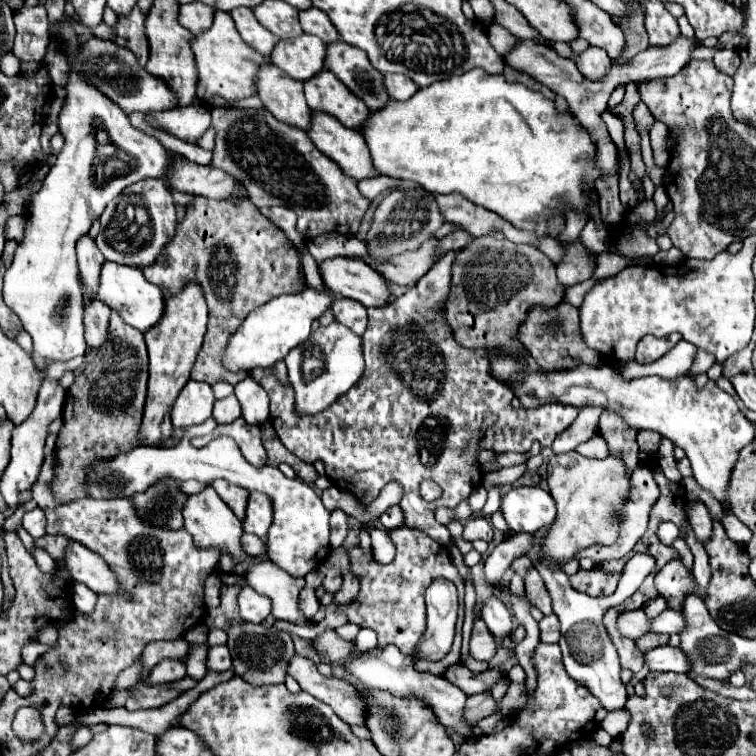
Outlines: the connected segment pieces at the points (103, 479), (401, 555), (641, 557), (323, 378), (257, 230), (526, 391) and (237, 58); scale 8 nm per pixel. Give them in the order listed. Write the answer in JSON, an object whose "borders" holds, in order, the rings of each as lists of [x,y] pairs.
{"borders":[[[[216,437],[214,441],[210,441],[206,447],[196,449],[192,447],[188,441],[180,441],[176,447],[146,447],[146,445],[138,445],[132,447],[128,453],[120,453],[114,455],[112,459],[96,459],[92,463],[92,467],[88,469],[86,475],[86,493],[92,499],[132,499],[136,493],[146,491],[148,487],[152,487],[152,483],[156,483],[158,479],[176,479],[176,481],[200,481],[200,483],[214,483],[216,479],[224,479],[228,483],[234,483],[238,487],[244,487],[248,491],[260,491],[264,495],[270,497],[272,507],[274,507],[274,521],[268,529],[268,557],[284,571],[288,571],[292,577],[304,577],[308,571],[316,569],[318,565],[322,565],[322,561],[328,557],[330,553],[330,511],[324,507],[320,495],[304,481],[300,479],[288,479],[282,475],[282,471],[278,467],[254,467],[250,465],[240,449],[236,447],[236,443],[230,437]]],[[[398,527],[390,531],[390,537],[396,545],[396,559],[390,565],[380,565],[374,561],[372,555],[366,555],[360,547],[350,551],[350,561],[352,561],[352,573],[358,575],[360,579],[360,593],[358,597],[348,603],[348,605],[338,605],[338,609],[346,611],[348,621],[356,623],[360,627],[370,627],[376,629],[378,633],[378,647],[384,647],[388,643],[394,643],[404,655],[414,655],[416,645],[422,639],[426,631],[426,605],[425,591],[434,579],[448,579],[458,587],[458,597],[460,597],[460,609],[455,628],[454,643],[450,653],[440,659],[440,661],[430,661],[430,659],[416,659],[414,667],[418,671],[430,671],[436,675],[442,675],[444,669],[452,663],[460,661],[460,645],[462,645],[462,626],[465,618],[464,606],[464,581],[458,575],[458,569],[450,561],[450,553],[446,547],[438,545],[434,539],[430,539],[426,533],[418,529],[408,529],[408,527]]],[[[634,553],[630,557],[630,561],[624,565],[624,571],[620,575],[620,585],[616,589],[614,595],[610,597],[588,597],[584,593],[578,593],[576,589],[572,589],[568,575],[564,571],[560,571],[554,563],[544,561],[537,558],[533,565],[538,567],[544,585],[552,597],[552,607],[554,613],[560,619],[562,625],[562,637],[560,637],[560,647],[562,647],[562,655],[564,655],[564,667],[566,673],[576,679],[580,685],[584,685],[586,689],[590,689],[592,695],[596,695],[596,699],[602,703],[602,707],[606,711],[616,711],[616,709],[624,709],[624,703],[628,699],[628,689],[620,679],[620,663],[618,663],[618,653],[602,625],[602,617],[604,611],[608,607],[616,607],[620,605],[624,599],[628,599],[642,583],[644,579],[654,571],[656,567],[656,559],[652,555],[646,553]]],[[[334,321],[328,327],[318,327],[300,347],[294,347],[284,357],[296,399],[294,409],[298,415],[318,415],[360,379],[364,371],[360,343],[358,335]]],[[[200,195],[194,197],[190,207],[186,207],[184,219],[176,225],[172,243],[168,243],[152,267],[142,267],[142,273],[154,285],[168,287],[170,291],[178,291],[188,281],[198,281],[202,285],[210,319],[204,345],[196,357],[190,377],[210,385],[218,381],[236,385],[248,375],[246,371],[224,371],[222,363],[224,347],[228,347],[230,335],[238,331],[246,315],[282,293],[300,291],[304,287],[300,253],[284,237],[284,231],[268,221],[248,197],[220,201],[204,199]]],[[[488,347],[486,353],[494,379],[510,387],[516,397],[528,395],[550,403],[572,405],[576,409],[600,407],[602,411],[620,413],[628,427],[650,429],[668,437],[686,451],[696,481],[708,489],[724,507],[728,507],[726,487],[730,481],[730,471],[740,449],[752,443],[754,425],[740,413],[734,399],[714,381],[708,381],[704,391],[698,391],[690,379],[682,381],[682,377],[678,381],[666,381],[660,377],[640,377],[628,381],[622,377],[618,367],[610,363],[602,363],[600,367],[576,365],[564,371],[532,371],[518,357],[504,353],[498,347]]],[[[214,11],[212,27],[192,37],[192,51],[196,55],[196,65],[198,65],[198,99],[202,103],[208,103],[212,95],[222,95],[224,99],[232,101],[256,93],[254,87],[256,69],[260,63],[266,61],[266,57],[242,41],[228,13]]]]}

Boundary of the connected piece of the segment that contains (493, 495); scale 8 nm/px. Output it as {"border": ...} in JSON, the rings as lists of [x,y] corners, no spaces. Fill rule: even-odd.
{"border":[[[494,487],[494,489],[490,489],[488,491],[488,501],[486,501],[486,505],[484,505],[484,509],[482,509],[482,513],[484,515],[492,515],[494,511],[498,511],[500,509],[500,491]]]}

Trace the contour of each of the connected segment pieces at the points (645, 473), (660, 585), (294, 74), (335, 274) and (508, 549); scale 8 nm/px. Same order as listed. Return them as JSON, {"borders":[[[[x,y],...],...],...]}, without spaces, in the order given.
{"borders":[[[[638,465],[632,473],[632,491],[630,491],[630,501],[628,505],[622,507],[620,515],[624,517],[624,523],[620,527],[620,535],[616,539],[614,545],[594,545],[586,551],[580,551],[580,555],[576,555],[576,559],[580,557],[590,557],[594,563],[602,563],[602,561],[614,561],[614,559],[624,559],[626,555],[630,555],[630,551],[634,549],[634,545],[640,541],[640,537],[644,535],[646,531],[646,525],[648,525],[648,515],[650,515],[650,509],[652,505],[656,503],[658,499],[658,485],[654,481],[654,475],[652,475],[652,467],[648,465]]],[[[674,559],[656,573],[654,585],[658,592],[668,599],[668,607],[682,611],[688,591],[696,587],[696,579],[694,573],[680,559]]],[[[302,33],[300,37],[278,41],[270,59],[286,75],[298,81],[306,81],[324,69],[326,43],[314,35]]],[[[332,257],[318,263],[324,285],[340,297],[360,301],[364,307],[386,305],[388,285],[360,257]]],[[[518,533],[518,535],[510,535],[508,539],[504,539],[484,563],[486,583],[496,585],[502,579],[502,575],[506,573],[506,569],[510,567],[510,563],[516,557],[530,551],[530,547],[532,547],[532,537],[528,533]]]]}

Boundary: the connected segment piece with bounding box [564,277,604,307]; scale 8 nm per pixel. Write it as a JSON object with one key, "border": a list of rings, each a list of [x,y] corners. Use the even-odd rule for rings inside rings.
{"border":[[[590,277],[590,279],[586,279],[584,283],[578,283],[578,285],[572,285],[572,287],[568,287],[566,289],[566,301],[568,303],[572,303],[574,307],[580,307],[582,305],[582,299],[584,299],[584,295],[596,285],[596,283],[600,283],[600,281],[604,281],[604,279],[596,279],[596,277]]]}

